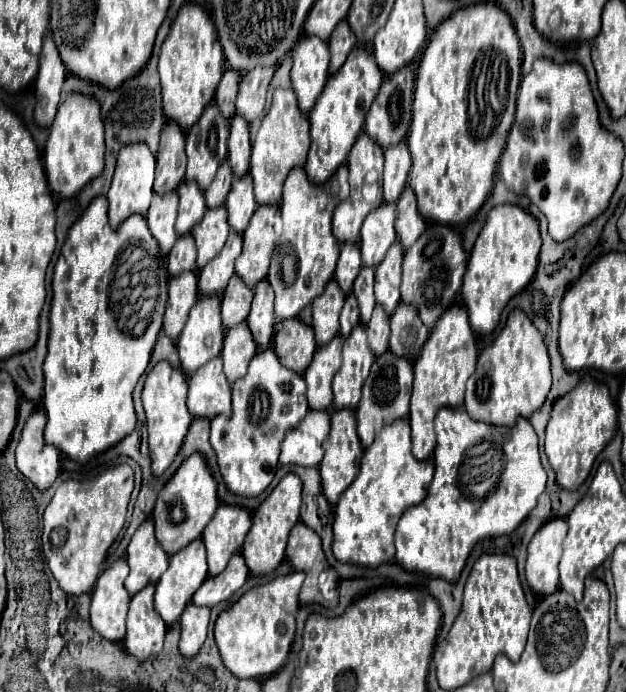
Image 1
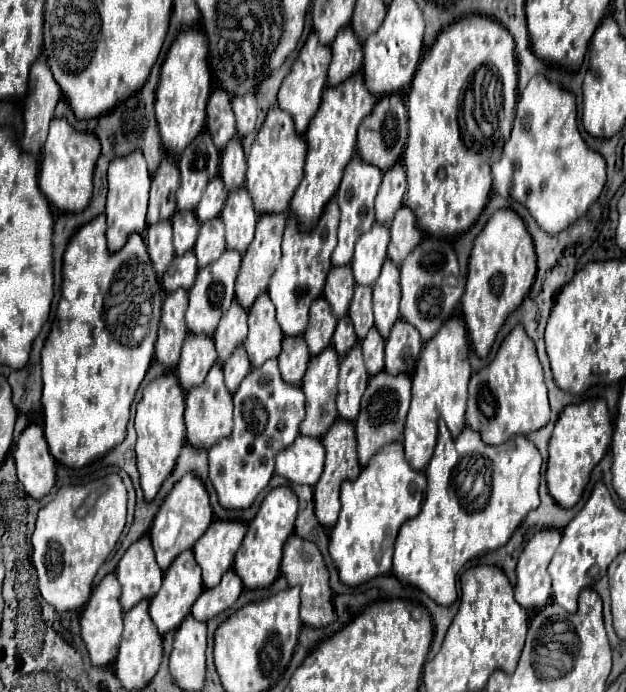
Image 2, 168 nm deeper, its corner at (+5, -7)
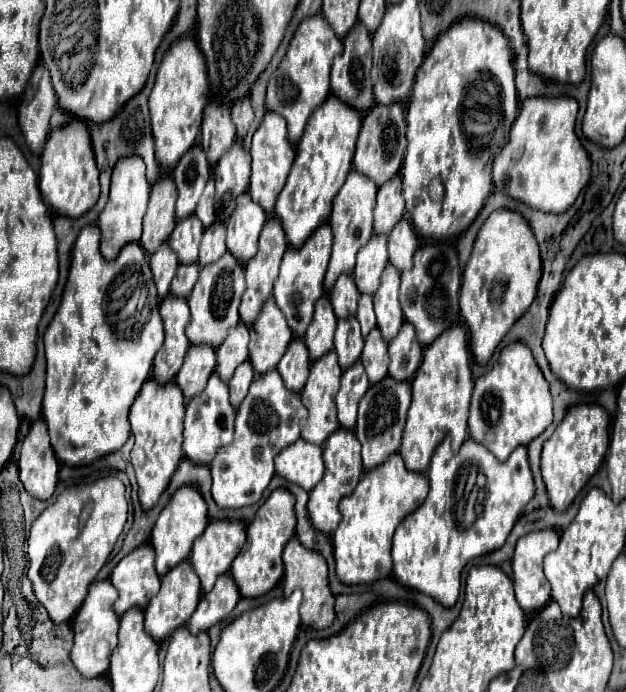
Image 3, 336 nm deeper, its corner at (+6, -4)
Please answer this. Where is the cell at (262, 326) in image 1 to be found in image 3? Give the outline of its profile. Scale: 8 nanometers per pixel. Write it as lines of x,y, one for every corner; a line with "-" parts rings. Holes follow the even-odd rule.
269,299
261,307
257,321
251,325
251,341
249,341
249,361
257,375
273,369
283,357
293,333
277,309
275,301

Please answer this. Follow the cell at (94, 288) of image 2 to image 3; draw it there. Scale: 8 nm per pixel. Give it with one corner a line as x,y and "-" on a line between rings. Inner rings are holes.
87,225
81,229
73,253
69,279
61,305
45,331
47,387
43,397
43,419
49,431
49,443
57,459
65,465
87,465
107,453
123,447
129,437
127,413
141,385
149,379
153,357
163,345
163,325
159,317
159,295
153,285
149,257
137,241
125,245
117,259
105,261
99,253
101,229

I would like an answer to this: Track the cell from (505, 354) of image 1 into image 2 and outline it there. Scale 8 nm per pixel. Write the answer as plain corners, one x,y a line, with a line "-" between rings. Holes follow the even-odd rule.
516,326
504,338
492,364
470,378
468,390
470,396
466,408
466,424
480,432
482,440
490,446
500,446
512,436
540,430
550,420
542,366
534,352
534,344
530,344
530,338
522,326

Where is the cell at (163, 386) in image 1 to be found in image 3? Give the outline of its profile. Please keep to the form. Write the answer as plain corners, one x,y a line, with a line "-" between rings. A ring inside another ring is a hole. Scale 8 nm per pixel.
155,377
147,379
141,387
135,403
129,411
131,433
135,445
131,449
131,463
137,473
139,501
145,511
149,511
169,485
171,475
175,473
179,461
183,459
183,415
185,415
185,397
175,383
159,383

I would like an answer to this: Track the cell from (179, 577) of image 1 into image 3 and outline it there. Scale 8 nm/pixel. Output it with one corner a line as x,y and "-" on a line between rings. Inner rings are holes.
185,559
179,565
175,565
163,579
161,579
161,591
149,601
145,609
145,631
153,635
153,639
165,639
173,629
185,625
191,617
191,613
197,607
197,601
201,597
201,581
191,567
191,563

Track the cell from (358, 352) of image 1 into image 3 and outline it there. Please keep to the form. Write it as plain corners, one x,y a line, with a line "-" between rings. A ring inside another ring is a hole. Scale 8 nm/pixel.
355,361
349,369
343,371
341,375
341,389
335,397
337,403
337,413
339,413
339,423
345,429
353,429
355,419
357,419
357,409
359,401
369,389
369,379
365,375
365,369
361,361

